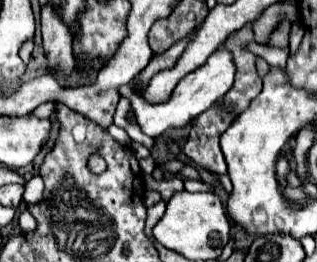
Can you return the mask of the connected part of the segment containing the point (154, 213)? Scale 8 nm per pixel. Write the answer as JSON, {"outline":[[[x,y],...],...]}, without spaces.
{"outline":[[[160,201],[160,203],[156,203],[156,205],[152,205],[152,207],[148,209],[148,219],[146,219],[146,235],[152,235],[152,227],[160,221],[160,217],[164,215],[164,211],[166,211],[166,203],[164,203],[164,201]]]}

